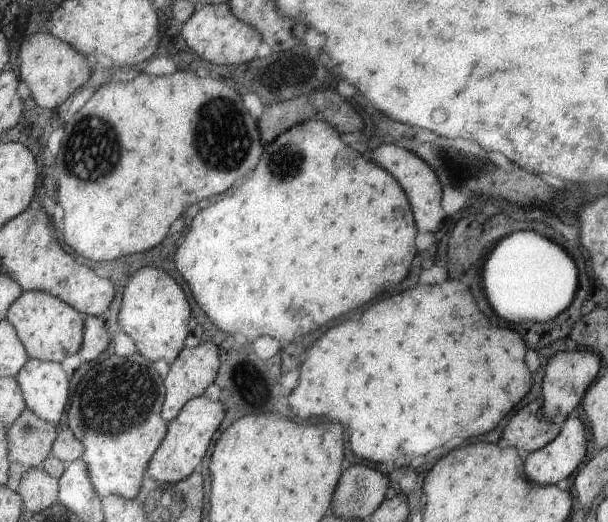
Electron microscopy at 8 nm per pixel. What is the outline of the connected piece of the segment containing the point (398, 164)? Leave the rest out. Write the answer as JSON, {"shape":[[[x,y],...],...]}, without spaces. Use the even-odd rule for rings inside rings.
{"shape":[[[399,143],[381,144],[370,150],[369,155],[369,160],[388,171],[405,192],[412,209],[417,231],[421,233],[431,232],[433,234],[437,229],[441,229],[446,215],[440,204],[443,187],[428,165]]]}

